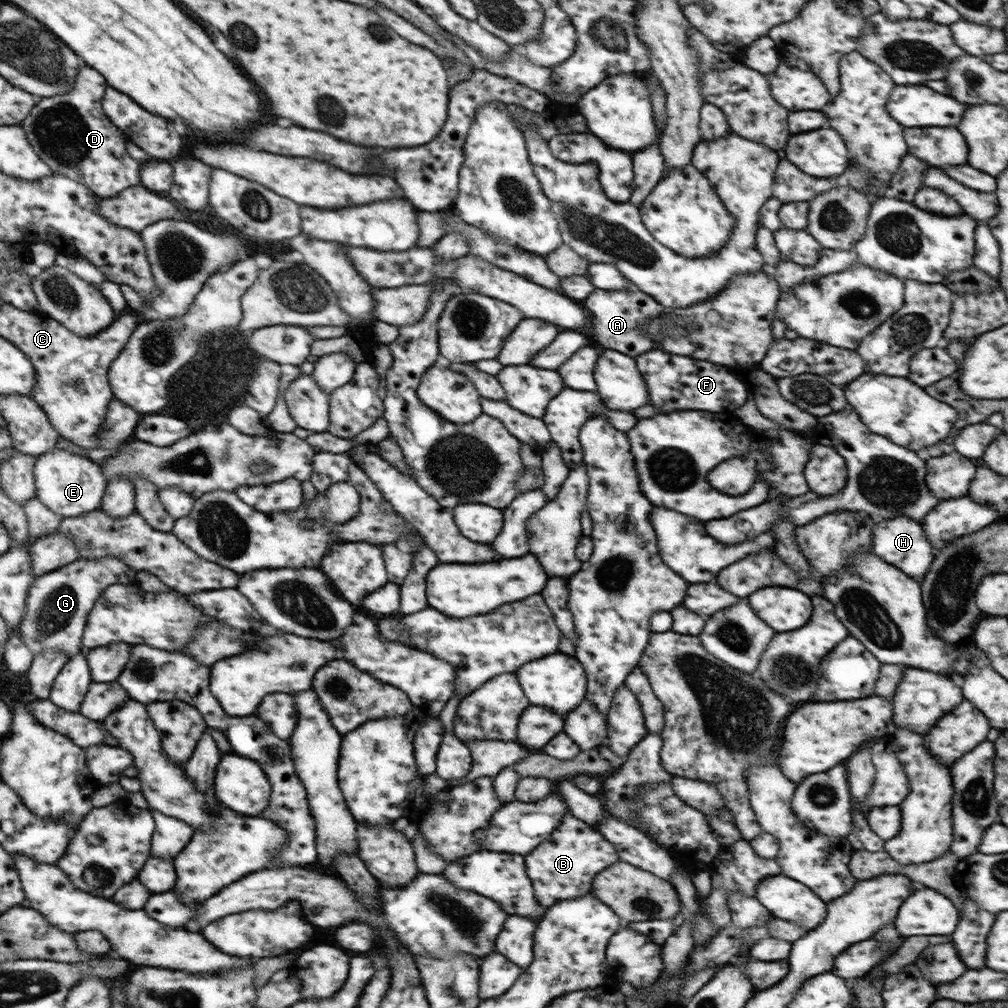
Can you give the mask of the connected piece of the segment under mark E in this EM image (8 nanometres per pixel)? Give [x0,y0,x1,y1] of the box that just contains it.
[34,449,108,518]

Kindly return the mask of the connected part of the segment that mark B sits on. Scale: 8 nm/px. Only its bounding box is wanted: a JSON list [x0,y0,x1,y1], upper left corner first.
[525,812,618,908]

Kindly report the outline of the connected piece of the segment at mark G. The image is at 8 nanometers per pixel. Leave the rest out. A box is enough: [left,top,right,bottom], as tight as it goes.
[21,554,137,656]

